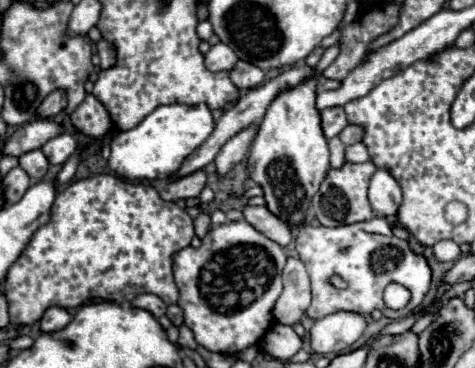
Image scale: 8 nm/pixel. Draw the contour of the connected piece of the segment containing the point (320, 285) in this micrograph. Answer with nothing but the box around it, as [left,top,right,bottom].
[294,220,432,320]

